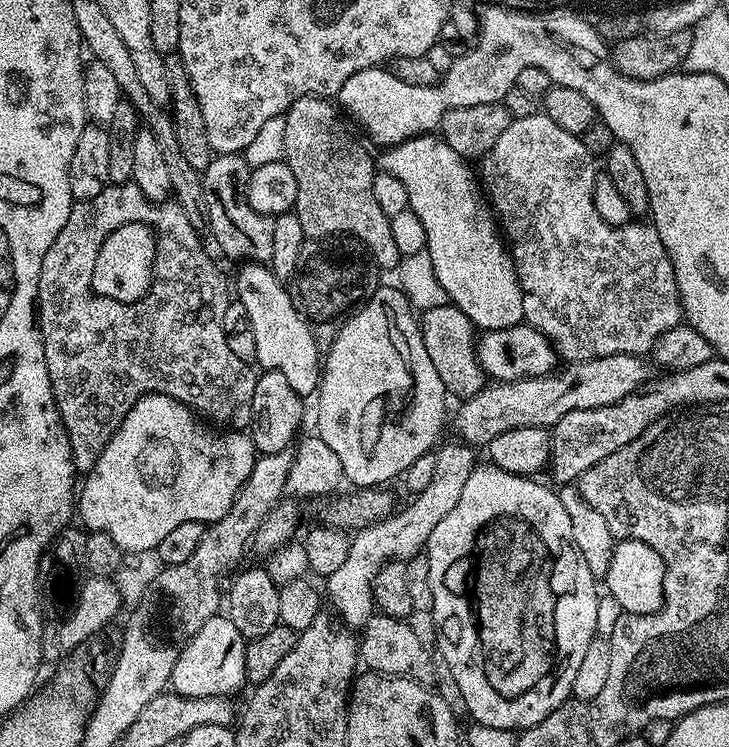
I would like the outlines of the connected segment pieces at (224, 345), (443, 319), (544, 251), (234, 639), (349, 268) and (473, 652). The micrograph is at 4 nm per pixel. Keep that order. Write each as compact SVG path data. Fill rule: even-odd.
M131 182L127 184L109 183L108 187L102 190L102 194L98 194L92 200L81 200L73 203L70 218L66 218L66 226L62 226L62 230L58 230L58 238L54 238L50 250L46 250L46 258L42 258L42 274L38 278L38 294L36 295L38 301L38 327L40 337L44 343L44 361L46 362L46 370L50 374L50 386L54 390L60 421L68 435L70 450L72 451L72 464L77 473L86 474L91 470L94 462L98 462L104 447L110 442L110 438L118 430L120 423L126 418L126 414L130 414L134 402L138 402L140 398L148 396L152 392L166 394L170 398L182 402L201 417L207 418L209 421L217 420L217 422L212 421L217 425L227 426L232 430L244 430L251 425L254 386L256 385L258 372L253 365L242 362L242 358L238 358L231 352L230 345L226 342L226 330L222 330L222 317L226 315L226 306L230 303L230 284L229 281L228 284L224 281L219 266L212 261L211 254L204 249L200 236L201 233L191 224L190 219L187 218L176 202L150 201L146 198L146 194L142 194L142 190ZM127 223L144 223L152 226L157 236L157 254L156 264L153 266L153 282L148 293L141 300L123 304L108 297L97 296L92 290L91 279L94 273L94 262L97 261L98 252L102 249L103 242L112 231L126 226Z
M451 302L433 309L426 309L419 317L422 346L426 346L426 354L430 354L430 362L434 362L434 370L438 370L438 378L442 378L445 393L449 397L467 398L478 394L486 383L484 371L480 369L480 360L476 356L478 329L476 325L462 314Z
M537 114L513 119L478 167L479 183L498 217L516 264L524 320L537 328L568 362L606 358L610 354L649 353L659 336L682 323L674 266L658 230L648 222L622 226L602 222L598 210L594 210L598 164L592 160L595 160L593 153L577 133L562 130L548 116Z
M226 614L211 616L186 642L182 654L178 654L178 662L174 662L174 670L170 681L171 691L186 698L214 698L215 696L235 697L240 687L248 684L246 678L246 641L244 635L234 626L232 619Z
M334 236L322 241L305 239L296 272L292 275L287 289L292 296L294 310L298 310L321 350L327 350L332 345L334 338L338 338L338 330L342 330L345 322L376 292L376 272L378 273L377 265L370 259L368 249L362 241L355 240L353 236Z
M491 462L477 463L470 474L466 487L458 502L454 502L454 510L434 526L434 534L430 534L426 545L426 555L430 562L430 590L434 590L434 602L430 619L436 623L436 632L440 635L439 655L444 656L449 663L450 671L458 682L459 689L466 700L465 713L475 723L482 726L498 726L523 730L533 728L542 718L554 714L563 704L567 704L574 686L574 677L578 675L578 665L586 655L586 646L597 639L595 622L597 621L598 602L601 593L596 592L597 577L590 574L586 561L574 544L571 537L570 515L566 514L565 507L559 501L557 493L544 484L539 484L539 479L510 474Z

